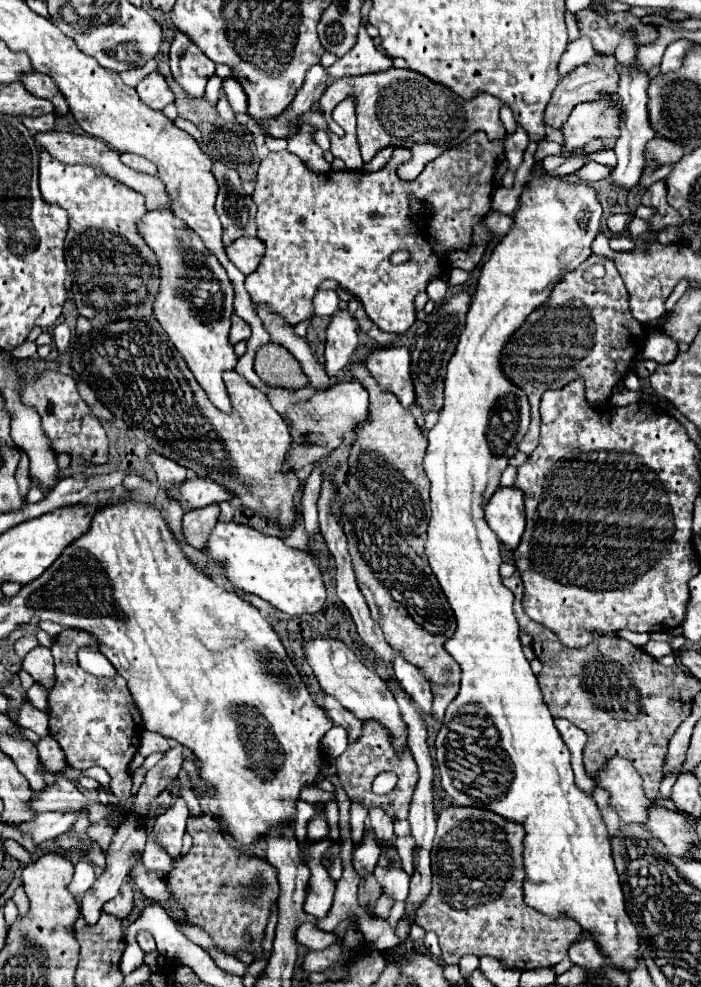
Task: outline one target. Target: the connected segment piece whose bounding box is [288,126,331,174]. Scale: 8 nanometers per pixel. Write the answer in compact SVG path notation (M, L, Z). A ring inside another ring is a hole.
M304 126L298 134L288 138L288 152L296 154L312 172L325 174L331 171L331 164L324 159L324 152L310 136L312 128Z

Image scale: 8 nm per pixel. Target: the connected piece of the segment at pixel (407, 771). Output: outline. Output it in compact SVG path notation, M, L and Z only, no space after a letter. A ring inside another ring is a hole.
M376 720L362 722L360 740L352 742L346 748L346 752L342 756L338 756L336 768L338 768L338 778L340 778L348 798L352 802L366 806L368 810L380 806L392 820L406 820L408 818L408 806L410 806L412 792L414 792L414 786L418 780L416 762L412 760L412 752L408 748L404 748L404 756L396 756L396 750L392 748L392 740L388 740L388 732L384 732L384 728L380 728L380 724L376 724ZM380 772L394 772L398 776L396 788L386 796L376 796L372 792L372 780Z

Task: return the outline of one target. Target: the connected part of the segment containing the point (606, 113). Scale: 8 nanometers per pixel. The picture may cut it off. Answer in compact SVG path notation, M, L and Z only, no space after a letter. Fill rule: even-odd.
M602 96L594 102L584 102L576 104L568 120L560 128L564 144L560 146L560 156L562 158L590 158L592 154L584 152L584 146L590 140L600 138L604 142L602 150L610 150L616 142L616 136L620 136L620 100L616 96Z

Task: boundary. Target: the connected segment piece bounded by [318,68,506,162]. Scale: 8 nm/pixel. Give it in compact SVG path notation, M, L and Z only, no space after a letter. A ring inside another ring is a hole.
M390 68L386 72L368 76L342 76L340 80L332 80L320 98L318 108L324 114L328 128L338 136L342 136L344 132L330 114L334 106L344 100L344 96L358 96L358 144L364 162L372 160L374 154L384 146L400 146L406 142L434 142L446 150L460 144L468 138L468 134L474 134L476 130L496 134L496 138L502 138L506 134L498 116L500 100L496 100L496 96L478 92L472 100L464 100L450 88L432 82L424 74L412 72L410 68Z

